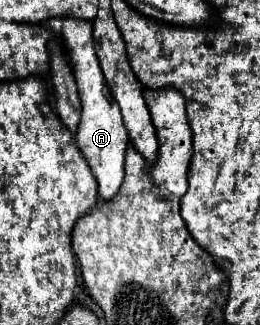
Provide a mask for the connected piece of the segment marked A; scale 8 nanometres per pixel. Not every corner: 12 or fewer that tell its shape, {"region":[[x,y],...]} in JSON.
{"region":[[62,19],[82,99],[76,143],[102,201],[124,181],[128,133],[92,23]]}

